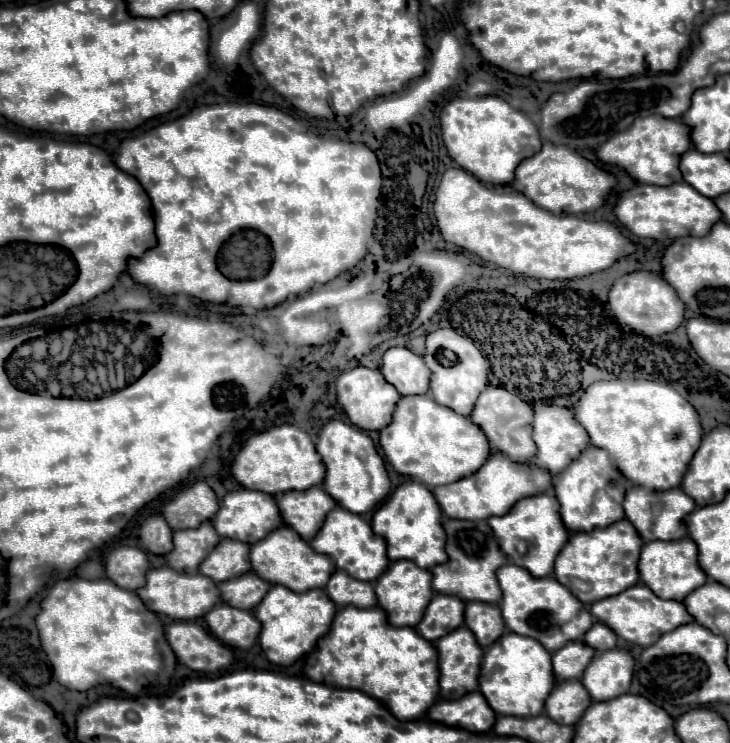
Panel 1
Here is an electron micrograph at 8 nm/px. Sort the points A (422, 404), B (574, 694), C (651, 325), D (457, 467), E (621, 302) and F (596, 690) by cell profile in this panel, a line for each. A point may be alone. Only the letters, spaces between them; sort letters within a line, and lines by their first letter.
A D
B
C E
F

